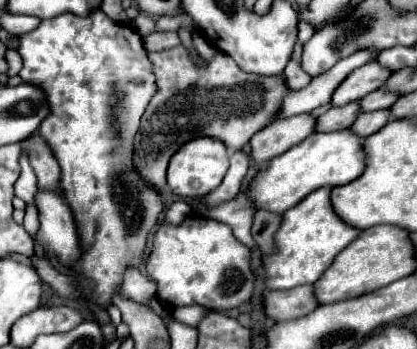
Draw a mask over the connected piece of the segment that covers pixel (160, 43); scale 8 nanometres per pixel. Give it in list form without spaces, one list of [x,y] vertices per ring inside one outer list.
[[[161,31],[161,33],[145,35],[143,41],[145,41],[147,51],[163,51],[163,49],[171,49],[173,43],[179,43],[177,37],[173,35],[173,31]]]

